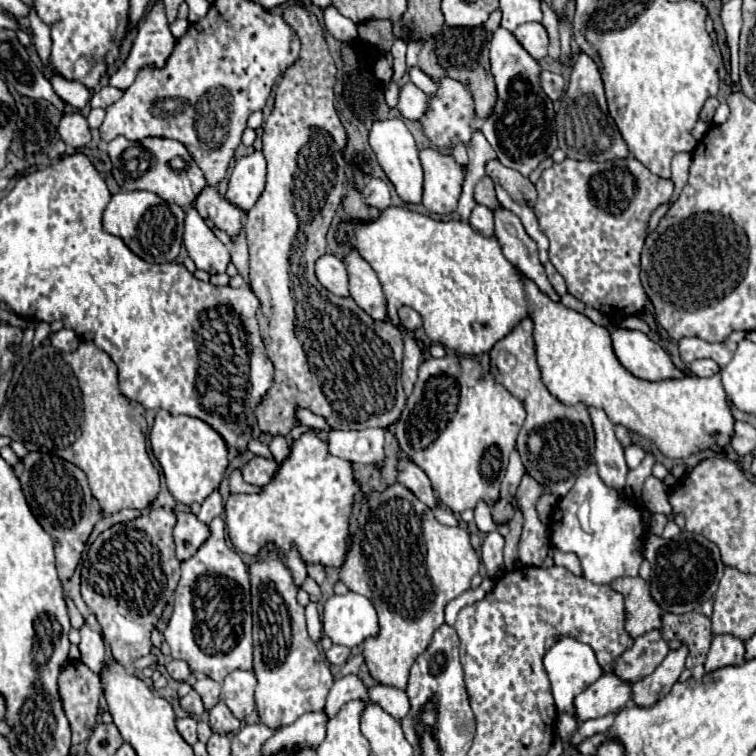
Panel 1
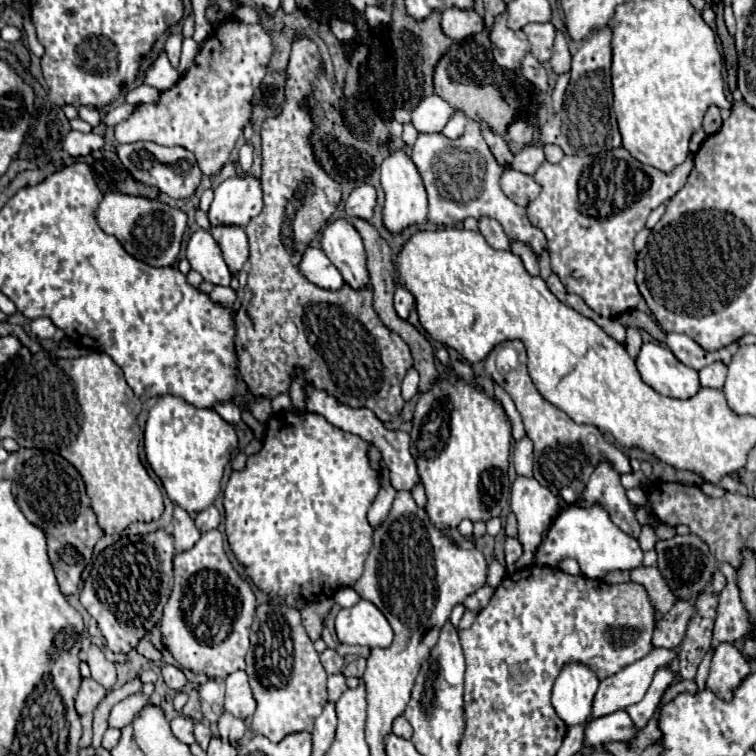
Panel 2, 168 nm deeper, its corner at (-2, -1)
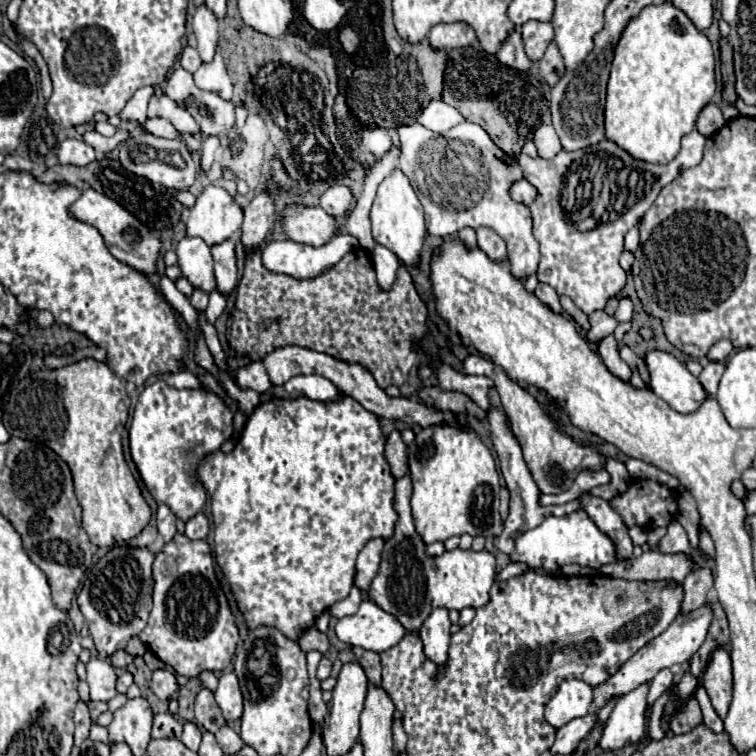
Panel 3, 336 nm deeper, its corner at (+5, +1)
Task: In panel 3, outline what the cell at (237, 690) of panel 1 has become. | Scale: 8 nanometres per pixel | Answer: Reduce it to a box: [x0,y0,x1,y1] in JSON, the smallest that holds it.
[215,672,243,724]

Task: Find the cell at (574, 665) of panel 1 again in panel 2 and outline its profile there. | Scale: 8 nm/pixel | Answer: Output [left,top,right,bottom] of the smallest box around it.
[552,664,598,726]

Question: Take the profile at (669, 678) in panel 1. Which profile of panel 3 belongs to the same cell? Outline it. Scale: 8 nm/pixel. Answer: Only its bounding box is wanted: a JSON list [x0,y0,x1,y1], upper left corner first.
[599,684,649,752]

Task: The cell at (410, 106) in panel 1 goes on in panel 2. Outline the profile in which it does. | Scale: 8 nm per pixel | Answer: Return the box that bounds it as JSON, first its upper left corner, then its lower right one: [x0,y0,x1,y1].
[412,94,456,132]

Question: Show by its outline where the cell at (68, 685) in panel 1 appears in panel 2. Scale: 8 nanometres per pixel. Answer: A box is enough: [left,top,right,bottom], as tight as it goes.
[76,678,106,748]

